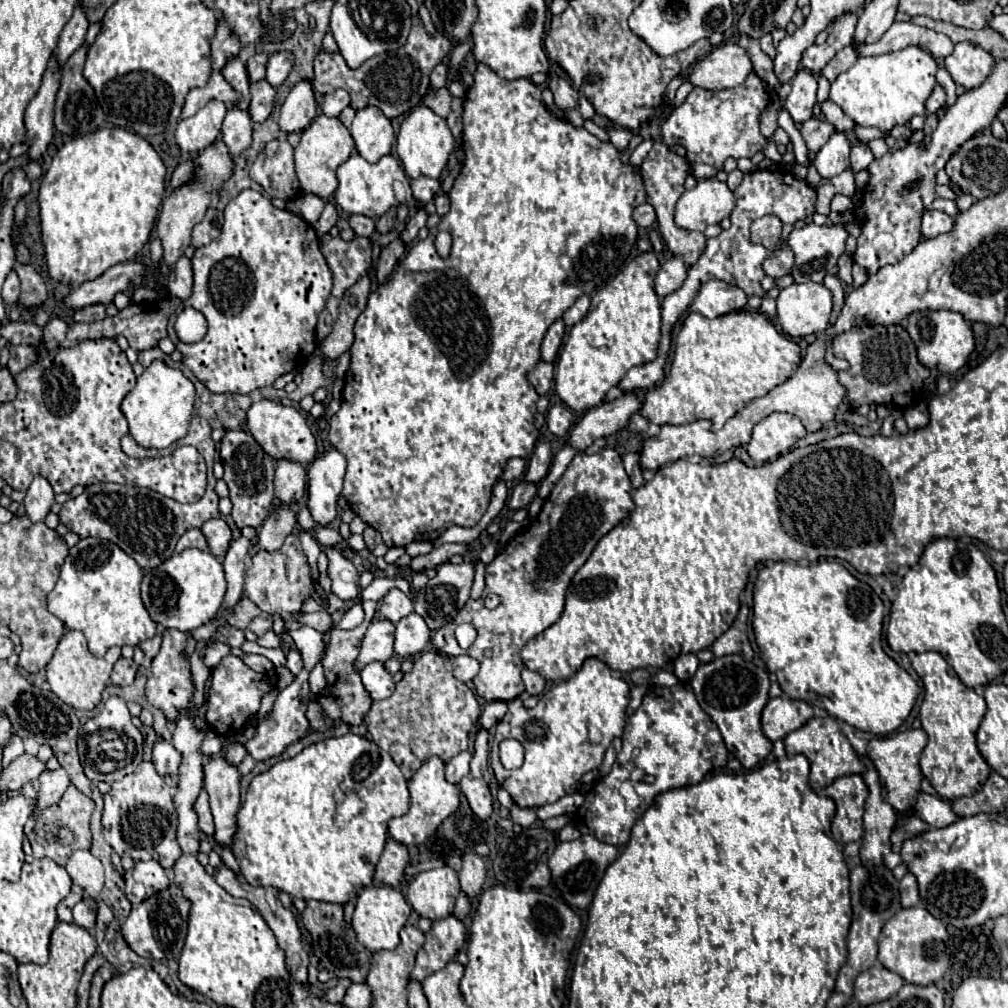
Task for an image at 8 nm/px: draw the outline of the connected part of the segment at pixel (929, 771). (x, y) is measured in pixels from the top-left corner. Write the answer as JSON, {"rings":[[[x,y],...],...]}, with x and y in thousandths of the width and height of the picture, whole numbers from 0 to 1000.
{"rings":[[[928,646],[906,650],[904,660],[918,682],[918,693],[914,697],[912,713],[916,725],[922,731],[920,741],[914,747],[912,761],[926,779],[926,783],[932,787],[932,791],[939,795],[951,791],[965,791],[983,767],[983,761],[973,751],[967,737],[969,721],[979,705],[977,693],[965,684],[959,684],[939,660],[939,656]]]}

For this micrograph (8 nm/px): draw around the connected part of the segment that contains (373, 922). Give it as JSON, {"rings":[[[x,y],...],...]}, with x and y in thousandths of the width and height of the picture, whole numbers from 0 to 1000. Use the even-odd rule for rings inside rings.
{"rings":[[[380,876],[362,880],[354,888],[354,898],[350,906],[350,922],[354,926],[354,932],[366,941],[366,943],[378,943],[378,941],[392,941],[396,938],[396,924],[404,916],[408,908],[408,900],[402,894],[402,890]]]}

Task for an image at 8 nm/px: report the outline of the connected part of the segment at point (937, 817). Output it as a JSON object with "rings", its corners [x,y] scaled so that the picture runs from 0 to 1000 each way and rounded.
{"rings":[[[912,787],[908,807],[914,814],[922,816],[924,820],[939,820],[949,814],[949,809],[941,797],[936,797],[936,793],[920,787]]]}

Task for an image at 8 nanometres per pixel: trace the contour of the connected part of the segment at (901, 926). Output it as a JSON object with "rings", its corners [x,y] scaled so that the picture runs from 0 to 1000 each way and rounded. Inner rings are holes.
{"rings":[[[902,900],[888,906],[874,922],[872,928],[872,953],[896,967],[900,975],[922,977],[930,975],[941,959],[941,945],[939,945],[939,922],[938,918],[928,912],[918,900]]]}

